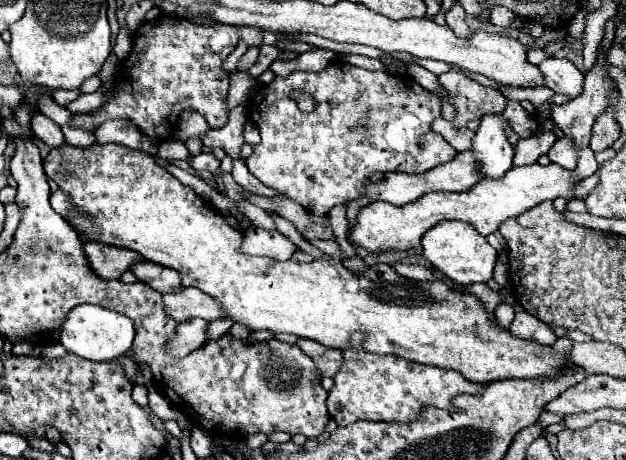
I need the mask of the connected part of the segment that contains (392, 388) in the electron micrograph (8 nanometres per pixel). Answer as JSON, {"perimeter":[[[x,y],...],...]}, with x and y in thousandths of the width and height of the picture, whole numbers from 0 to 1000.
{"perimeter":[[[564,724],[561,733],[561,754],[548,763],[548,793],[535,815],[535,841],[522,863],[522,889],[542,924],[558,924],[577,911],[653,920],[682,880],[701,889],[727,889],[720,880],[720,867],[730,854],[768,854],[768,846],[775,841],[752,833],[740,824],[736,811],[717,802],[669,793],[628,772],[583,767],[583,759],[577,754],[577,724]]]}

